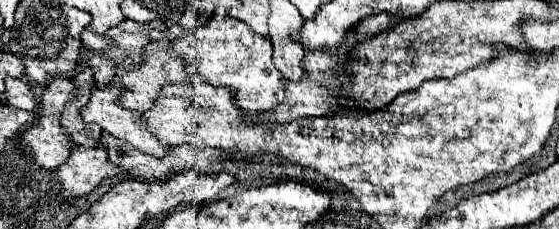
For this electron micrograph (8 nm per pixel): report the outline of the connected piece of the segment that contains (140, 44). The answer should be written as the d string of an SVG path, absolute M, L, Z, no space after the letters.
M125 20L121 26L113 27L107 32L107 36L113 38L111 46L95 52L109 54L109 58L115 62L115 71L124 57L130 57L138 65L143 61L144 51L151 43L152 30L163 31L165 24L159 20L148 24Z

